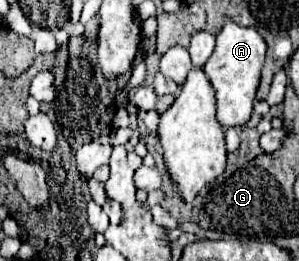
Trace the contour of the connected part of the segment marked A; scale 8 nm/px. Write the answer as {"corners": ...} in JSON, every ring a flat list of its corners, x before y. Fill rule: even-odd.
{"corners":[[227,21,217,35,217,45,209,61,205,63,205,73,217,93,217,121,223,127,245,125,253,111,255,91,259,85,261,67,265,63,267,43,263,35,253,27,241,27,235,21]]}

